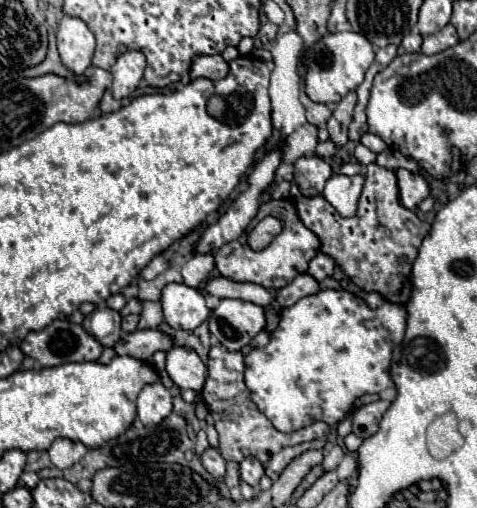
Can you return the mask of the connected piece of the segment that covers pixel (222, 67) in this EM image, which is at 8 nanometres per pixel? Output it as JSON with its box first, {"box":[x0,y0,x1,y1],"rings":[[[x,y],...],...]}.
{"box":[190,55,228,79],"rings":[[[198,55],[192,59],[190,65],[190,79],[222,79],[228,75],[228,63],[222,59],[222,55]]]}

